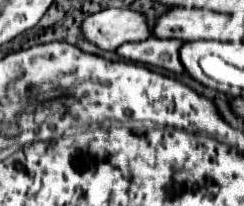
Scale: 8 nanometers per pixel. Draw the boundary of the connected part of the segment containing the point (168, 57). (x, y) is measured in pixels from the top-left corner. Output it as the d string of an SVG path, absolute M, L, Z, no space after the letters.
M148 37L144 41L136 43L126 43L116 49L116 53L122 59L134 61L134 63L146 63L154 67L168 69L172 73L184 73L184 67L178 59L178 49L182 41L178 39L158 39L158 37Z

